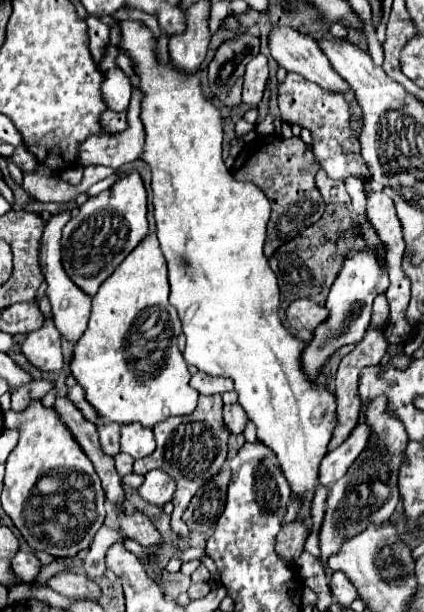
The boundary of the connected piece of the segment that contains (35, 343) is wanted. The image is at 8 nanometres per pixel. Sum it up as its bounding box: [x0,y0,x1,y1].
[23,295,63,370]

